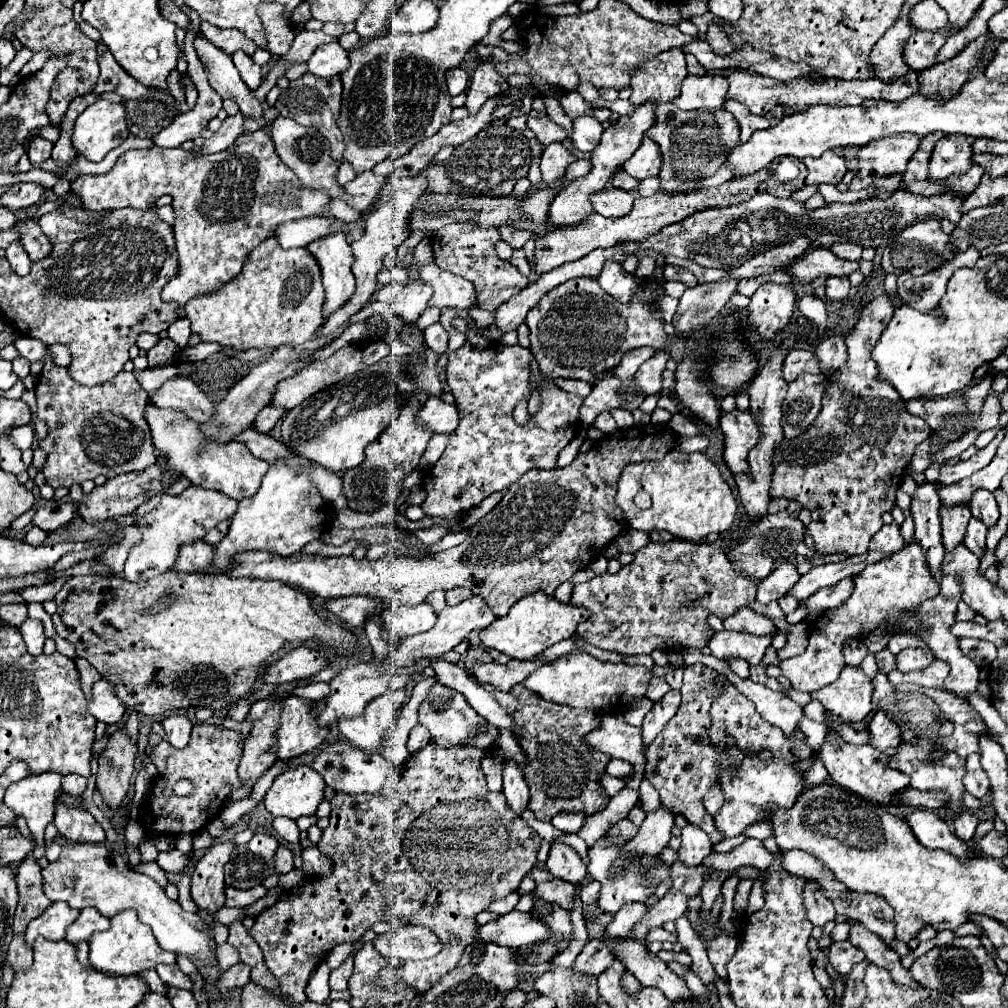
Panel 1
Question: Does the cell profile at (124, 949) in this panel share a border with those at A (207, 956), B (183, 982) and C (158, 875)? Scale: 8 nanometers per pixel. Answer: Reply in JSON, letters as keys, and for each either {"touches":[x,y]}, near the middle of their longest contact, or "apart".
{"A":{"touches":[146,925]},"B":{"touches":[163,963]},"C":"apart"}

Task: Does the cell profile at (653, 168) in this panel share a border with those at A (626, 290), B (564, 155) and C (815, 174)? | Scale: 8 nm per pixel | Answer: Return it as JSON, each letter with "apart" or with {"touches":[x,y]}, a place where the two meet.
{"A":"apart","B":"apart","C":"apart"}

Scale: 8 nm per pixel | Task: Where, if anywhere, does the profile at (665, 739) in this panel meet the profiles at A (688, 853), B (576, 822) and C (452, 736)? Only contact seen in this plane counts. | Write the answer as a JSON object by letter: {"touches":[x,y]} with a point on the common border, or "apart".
{"A":{"touches":[703,830]},"B":"apart","C":"apart"}

